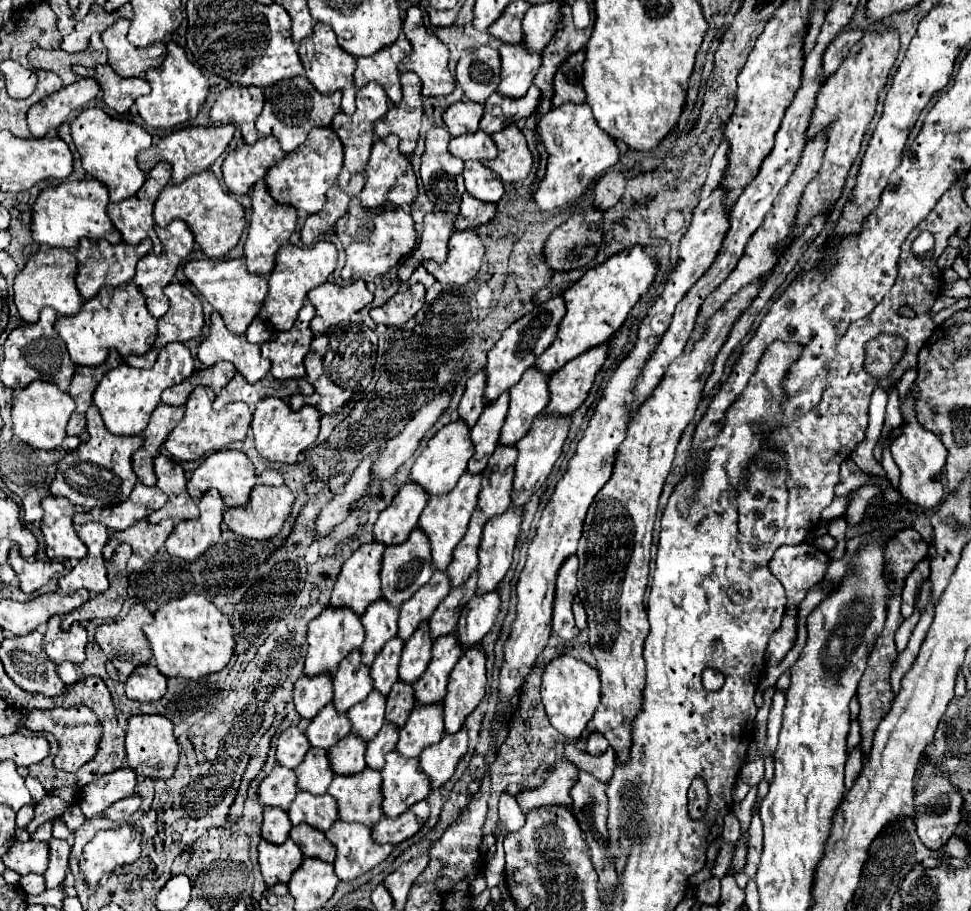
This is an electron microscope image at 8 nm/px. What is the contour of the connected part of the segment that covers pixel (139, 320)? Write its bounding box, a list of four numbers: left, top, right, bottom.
[54,283,156,367]

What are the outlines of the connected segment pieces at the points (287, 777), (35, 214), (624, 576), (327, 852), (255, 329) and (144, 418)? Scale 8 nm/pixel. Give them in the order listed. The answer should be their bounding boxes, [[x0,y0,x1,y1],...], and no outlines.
[[260,765,298,811],[32,179,122,249],[576,281,762,763],[290,823,336,861],[246,317,272,343],[94,343,194,435]]

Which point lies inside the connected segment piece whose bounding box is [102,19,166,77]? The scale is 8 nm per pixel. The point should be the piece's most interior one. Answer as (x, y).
(129, 61)

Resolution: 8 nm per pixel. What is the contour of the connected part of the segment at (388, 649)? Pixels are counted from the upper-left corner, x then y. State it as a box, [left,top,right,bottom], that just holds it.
[370,637,404,695]

